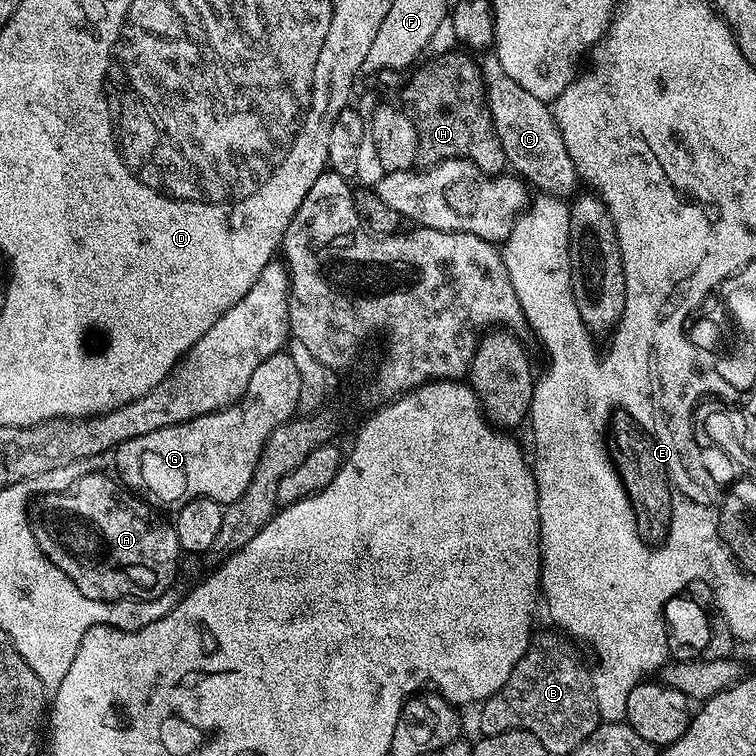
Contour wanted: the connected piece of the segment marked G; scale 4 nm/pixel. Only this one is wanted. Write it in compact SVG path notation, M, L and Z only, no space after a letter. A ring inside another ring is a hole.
M286 350L270 354L270 358L266 358L266 362L258 366L258 370L254 370L250 386L246 386L244 396L238 403L181 424L142 434L142 438L130 438L122 442L114 449L115 471L120 471L119 479L135 495L153 506L179 506L186 500L197 500L199 496L210 498L221 506L232 504L246 490L246 486L249 486L258 456L271 432L297 415L300 391L305 391L305 388L306 385L300 381L298 369L294 366L294 360Z

